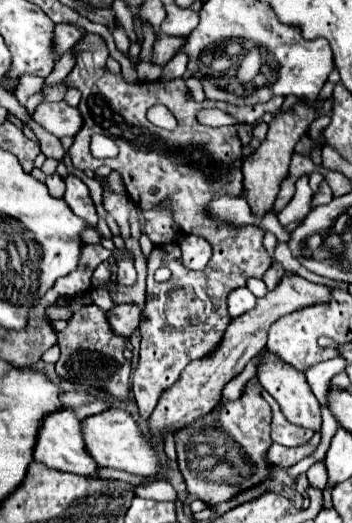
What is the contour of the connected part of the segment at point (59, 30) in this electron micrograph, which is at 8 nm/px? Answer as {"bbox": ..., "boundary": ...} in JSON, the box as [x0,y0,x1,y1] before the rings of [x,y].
{"bbox":[54,25,84,61],"boundary":[[[56,25],[54,27],[54,61],[58,61],[70,47],[74,47],[74,41],[78,41],[78,37],[82,37],[84,29],[74,27],[74,25]]]}

